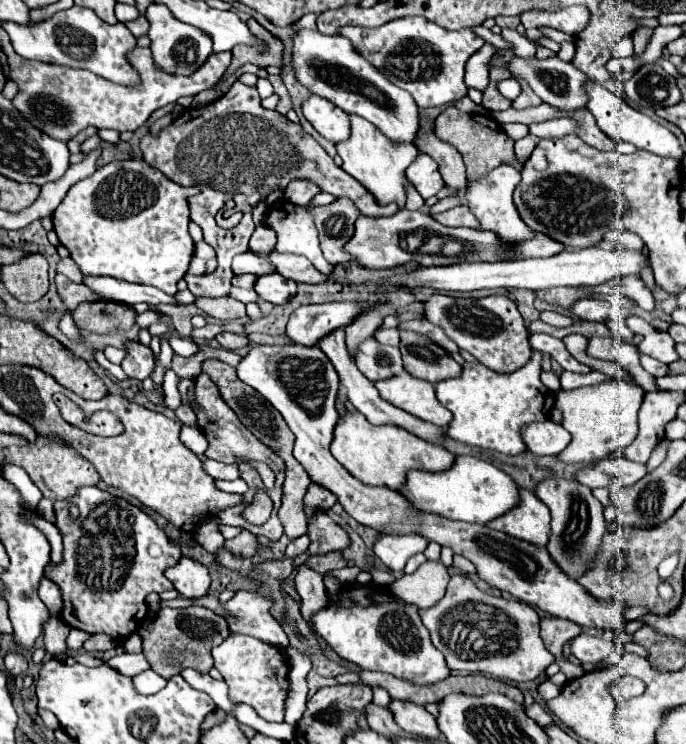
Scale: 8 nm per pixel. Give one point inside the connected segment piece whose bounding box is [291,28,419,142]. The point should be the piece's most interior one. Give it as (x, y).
(329, 66)

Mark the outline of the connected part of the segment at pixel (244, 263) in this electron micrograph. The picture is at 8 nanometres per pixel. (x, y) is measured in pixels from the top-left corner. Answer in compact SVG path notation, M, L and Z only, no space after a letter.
M245 252L245 254L239 254L237 258L233 258L231 270L233 270L233 274L255 274L255 276L273 272L273 268L269 268L269 262L261 260L253 252Z

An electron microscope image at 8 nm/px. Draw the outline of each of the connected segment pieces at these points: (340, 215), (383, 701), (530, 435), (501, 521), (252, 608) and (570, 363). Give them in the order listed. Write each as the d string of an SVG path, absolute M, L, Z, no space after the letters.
M339 198L329 206L317 206L315 224L321 236L321 248L331 264L341 264L351 260L343 246L353 238L355 220L359 210L347 198Z
M371 686L371 690L373 690L373 702L375 702L377 706L387 708L387 706L389 706L389 700L391 700L389 692L387 692L385 688L381 688L381 686Z
M553 420L543 422L531 422L521 428L521 438L533 454L541 456L555 456L563 452L571 440L571 434Z
M519 488L519 502L513 510L491 520L487 526L507 532L519 540L529 540L531 544L545 546L549 540L549 508L525 488Z
M239 590L229 602L220 604L217 596L207 594L198 599L188 599L183 596L178 596L176 599L169 601L161 601L160 608L188 608L190 606L202 606L208 608L223 616L229 624L229 632L239 632L239 634L249 634L249 636L257 636L259 640L267 640L267 642L273 642L277 644L279 648L287 648L289 646L289 636L283 632L283 628L279 626L279 622L273 618L271 614L271 606L273 606L273 600L269 596L263 596L261 592L251 592L251 590Z
M531 334L531 346L533 346L535 350L541 350L541 352L551 354L551 356L561 364L563 370L571 370L571 372L591 372L591 370L593 370L593 368L589 368L589 366L577 362L577 360L569 354L569 350L565 348L563 340L553 338L553 336L549 336L549 334Z

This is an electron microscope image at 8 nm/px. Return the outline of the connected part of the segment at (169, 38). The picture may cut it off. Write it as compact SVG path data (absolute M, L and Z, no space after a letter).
M151 4L147 8L145 18L151 24L147 36L151 40L149 48L153 50L155 66L161 68L163 72L177 74L177 76L191 76L211 56L211 40L209 40L209 36L205 36L201 30L197 30L197 28L193 28L189 24L183 24L183 22L175 20L175 16L163 4Z

